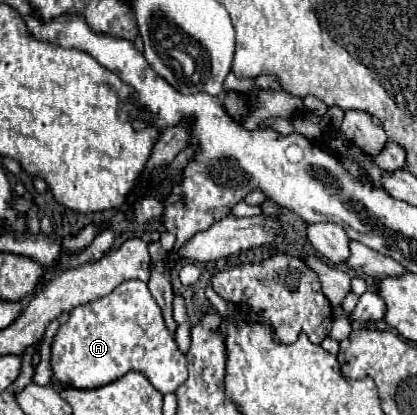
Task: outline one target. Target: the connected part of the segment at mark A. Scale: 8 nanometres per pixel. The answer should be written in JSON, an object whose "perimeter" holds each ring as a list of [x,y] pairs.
{"perimeter":[[[126,280],[108,296],[76,306],[68,320],[60,324],[50,364],[54,380],[60,386],[74,388],[98,388],[122,378],[130,370],[138,370],[158,392],[168,394],[186,382],[188,376],[186,356],[164,326],[162,310],[142,280]]]}

